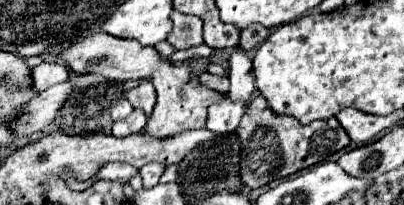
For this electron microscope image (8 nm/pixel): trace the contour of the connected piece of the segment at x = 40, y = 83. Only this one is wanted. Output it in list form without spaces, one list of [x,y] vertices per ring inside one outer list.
[[[43,62],[43,64],[33,68],[31,76],[33,76],[33,86],[41,92],[41,90],[45,90],[45,88],[49,88],[53,84],[65,82],[69,78],[69,68],[63,66],[63,64]]]

